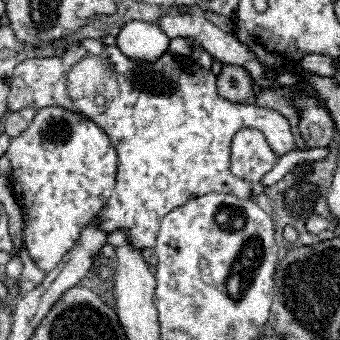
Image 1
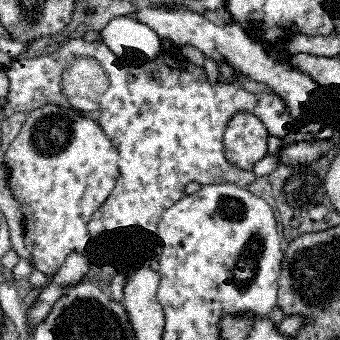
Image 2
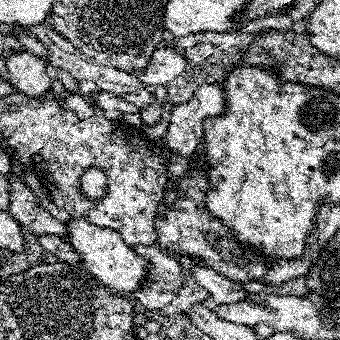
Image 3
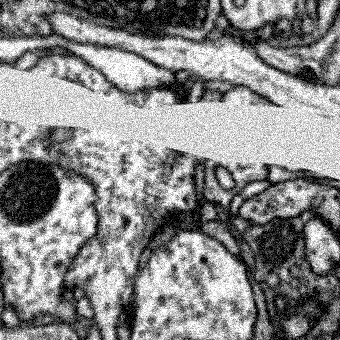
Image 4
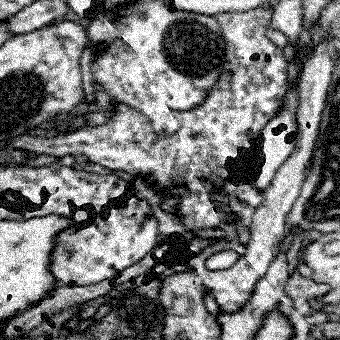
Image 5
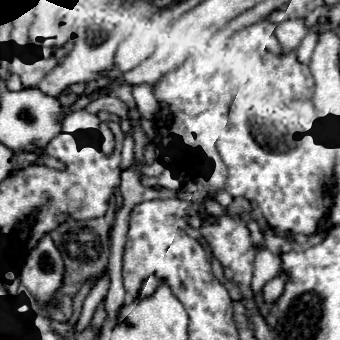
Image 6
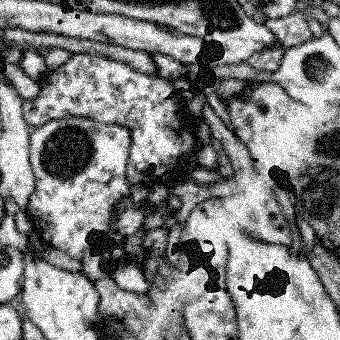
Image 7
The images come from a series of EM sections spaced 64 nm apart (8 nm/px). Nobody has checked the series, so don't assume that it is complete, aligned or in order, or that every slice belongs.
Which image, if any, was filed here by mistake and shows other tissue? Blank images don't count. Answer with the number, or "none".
3

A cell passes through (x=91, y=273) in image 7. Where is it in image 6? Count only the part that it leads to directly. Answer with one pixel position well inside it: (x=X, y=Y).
(x=273, y=289)

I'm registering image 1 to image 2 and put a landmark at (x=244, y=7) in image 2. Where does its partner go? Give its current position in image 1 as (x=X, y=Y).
(x=255, y=19)

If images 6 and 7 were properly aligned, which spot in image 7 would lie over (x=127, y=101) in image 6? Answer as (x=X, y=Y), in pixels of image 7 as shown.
(x=218, y=91)

